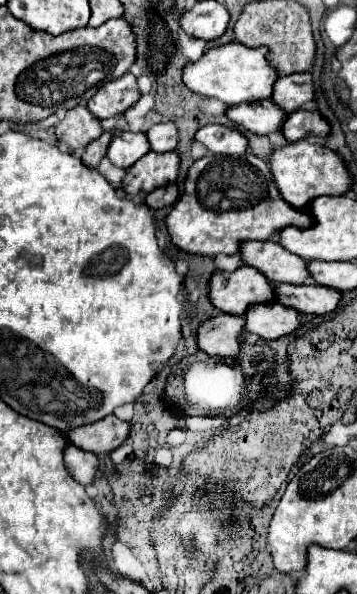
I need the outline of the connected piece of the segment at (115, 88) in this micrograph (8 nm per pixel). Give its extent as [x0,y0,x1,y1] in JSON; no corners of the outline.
[87,73,141,119]

